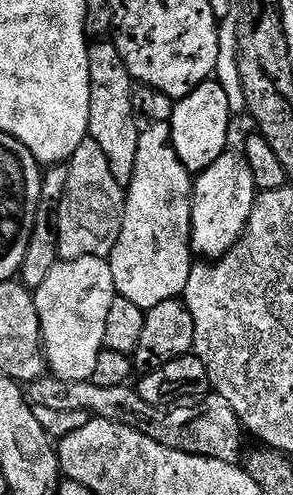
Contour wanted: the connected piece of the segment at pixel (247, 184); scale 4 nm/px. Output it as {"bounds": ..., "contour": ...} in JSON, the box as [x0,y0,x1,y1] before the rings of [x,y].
{"bounds":[191,151,257,259],"contour":[[[228,151],[193,181],[191,194],[191,248],[203,259],[218,259],[237,244],[249,223],[257,190],[253,171],[238,152]]]}

